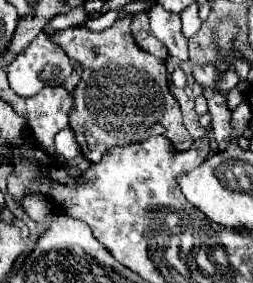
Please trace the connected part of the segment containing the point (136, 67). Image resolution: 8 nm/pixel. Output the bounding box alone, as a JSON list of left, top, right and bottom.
[53,18,193,162]

